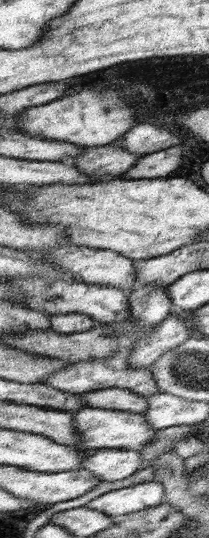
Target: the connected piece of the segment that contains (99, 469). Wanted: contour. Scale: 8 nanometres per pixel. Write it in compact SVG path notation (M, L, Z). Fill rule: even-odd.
M91 448L82 452L85 456L82 468L94 473L101 480L109 482L123 480L123 478L135 474L143 464L143 459L136 450Z

